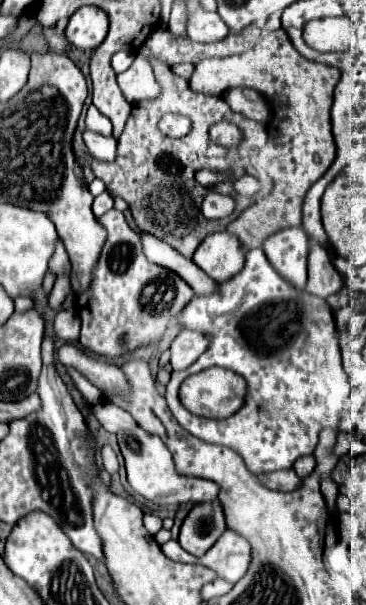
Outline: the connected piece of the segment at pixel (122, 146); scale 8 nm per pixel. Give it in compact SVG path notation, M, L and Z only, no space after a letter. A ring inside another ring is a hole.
M155 63L155 77L161 87L161 93L157 99L151 101L139 101L133 105L131 117L125 123L125 129L121 133L121 141L117 141L117 159L115 161L99 161L95 157L89 159L91 171L97 179L101 179L107 187L107 191L113 197L123 197L131 209L131 215L137 223L137 227L145 233L151 233L159 239L169 239L169 245L173 245L181 255L193 257L199 243L213 231L225 229L251 201L235 195L231 191L231 185L237 177L243 175L257 175L257 171L249 165L251 153L257 151L267 143L267 131L263 123L251 121L239 113L233 113L231 107L223 101L223 97L213 95L195 95L189 85L181 77L177 77L169 67ZM167 113L179 113L187 115L193 121L191 131L181 137L165 137L161 135L157 123ZM229 121L241 129L241 143L237 147L223 147L209 139L209 129L213 123ZM207 169L215 173L229 171L229 179L213 185L203 187L195 181L195 173ZM209 193L225 193L231 195L237 201L237 207L233 215L225 219L209 221L201 213L201 203L205 195Z

